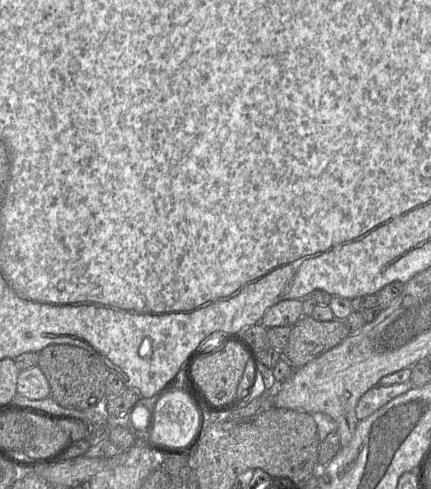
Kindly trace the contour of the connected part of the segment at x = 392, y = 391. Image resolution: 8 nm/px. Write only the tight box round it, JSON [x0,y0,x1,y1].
[355,381,415,420]

